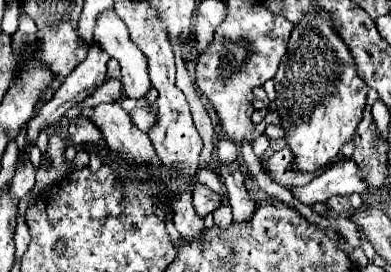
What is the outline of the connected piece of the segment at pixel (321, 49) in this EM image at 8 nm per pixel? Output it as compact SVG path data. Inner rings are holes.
M305 17L299 25L295 25L287 53L279 65L279 71L275 75L275 109L279 111L281 127L285 131L285 141L293 153L291 169L293 171L319 171L321 167L329 165L341 151L345 143L349 143L355 135L355 127L361 123L361 113L365 107L367 91L369 87L363 83L363 79L357 75L353 57L339 39L339 35L333 31L329 19L313 19Z

